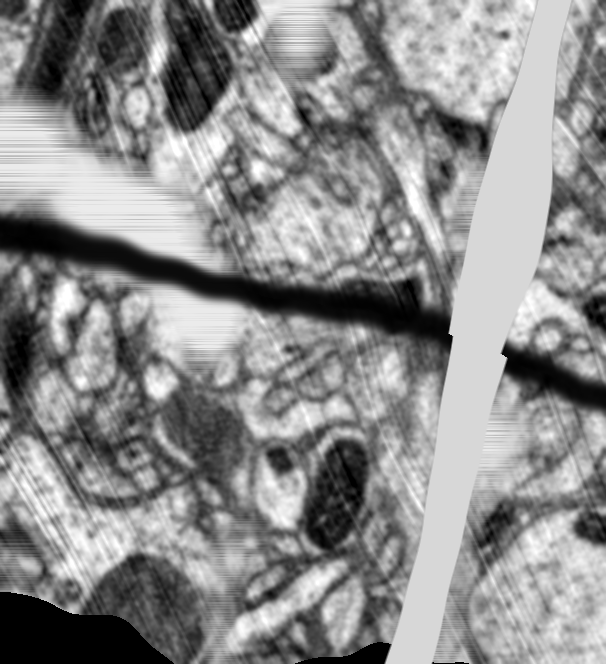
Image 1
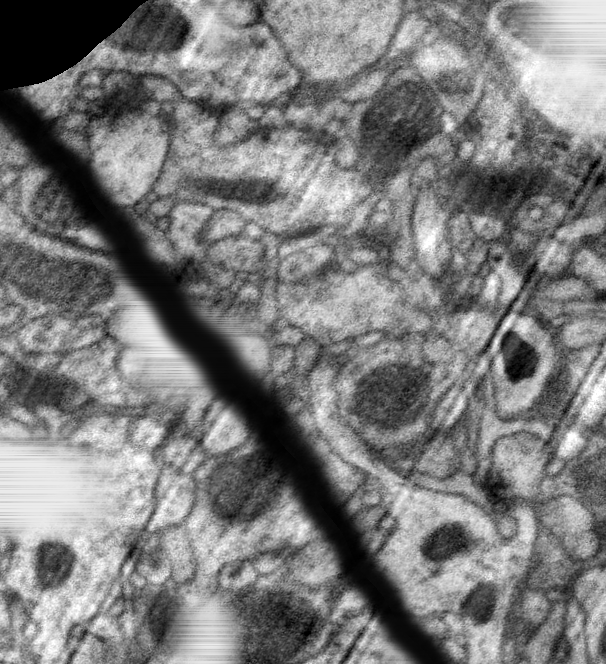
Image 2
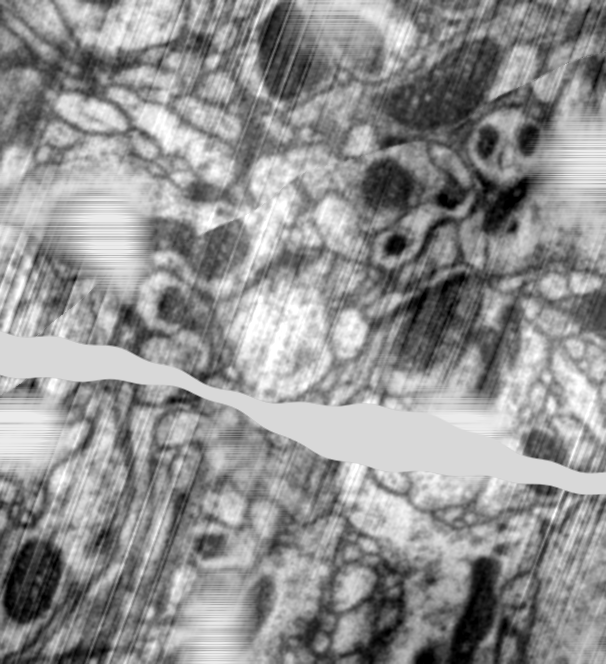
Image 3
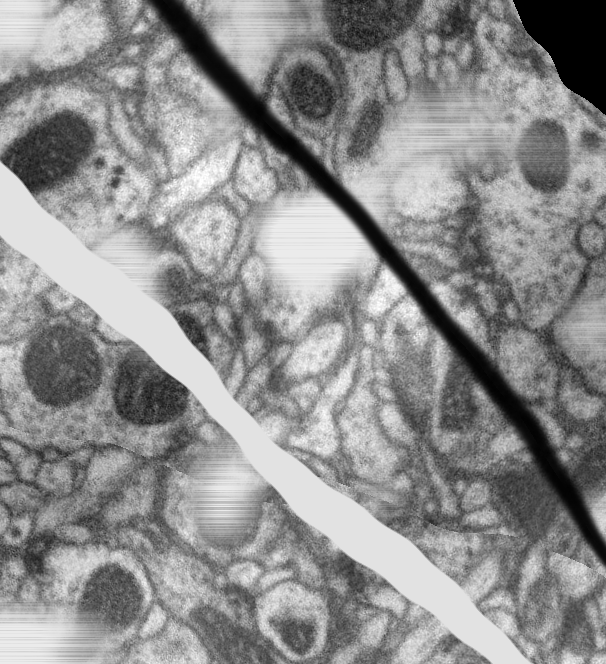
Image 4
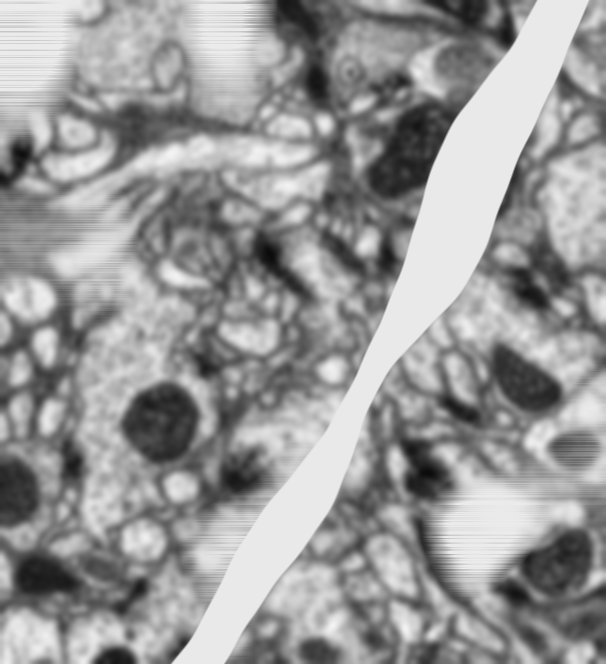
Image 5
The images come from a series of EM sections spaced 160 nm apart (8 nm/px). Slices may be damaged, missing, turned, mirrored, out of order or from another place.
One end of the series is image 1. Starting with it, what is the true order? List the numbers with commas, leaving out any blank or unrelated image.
1, 5, 2, 4, 3

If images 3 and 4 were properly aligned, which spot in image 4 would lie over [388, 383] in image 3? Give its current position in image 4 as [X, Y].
[406, 311]

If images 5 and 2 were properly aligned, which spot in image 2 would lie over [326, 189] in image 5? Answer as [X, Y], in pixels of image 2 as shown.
[386, 235]

